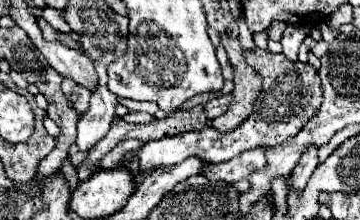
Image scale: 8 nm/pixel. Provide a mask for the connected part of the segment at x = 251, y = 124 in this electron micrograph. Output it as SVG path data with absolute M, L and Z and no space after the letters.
M260 47L244 51L244 59L264 79L264 87L262 87L264 103L256 103L254 113L238 129L230 133L218 133L216 129L206 125L204 129L198 129L198 131L188 131L188 133L158 139L158 141L148 141L144 147L126 153L120 159L120 165L126 165L126 159L134 159L134 155L138 155L138 163L142 171L172 167L182 163L188 157L206 159L206 163L222 163L258 145L280 145L288 137L298 133L306 125L306 121L316 115L322 103L318 71L300 61L292 63L282 53L270 53L268 49L260 49Z

